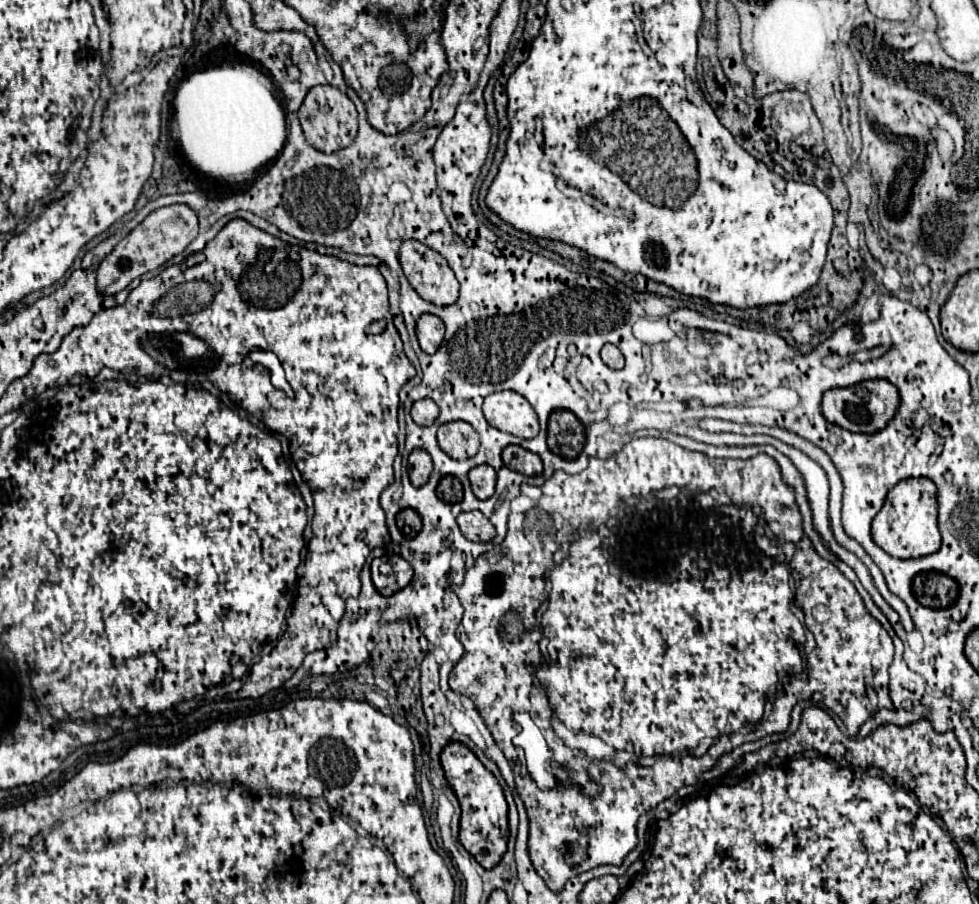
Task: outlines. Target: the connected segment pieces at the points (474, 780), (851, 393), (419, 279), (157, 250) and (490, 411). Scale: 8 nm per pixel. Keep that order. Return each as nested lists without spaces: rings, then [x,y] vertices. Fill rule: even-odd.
[[[451,742],[447,744],[447,748],[443,748],[441,766],[445,770],[449,786],[453,788],[461,804],[461,828],[459,828],[461,844],[469,854],[475,856],[475,860],[483,868],[497,866],[507,850],[507,836],[509,836],[507,802],[497,778],[461,742]]]
[[[867,380],[867,382],[861,382],[857,386],[851,386],[851,388],[835,388],[835,390],[829,390],[823,394],[823,416],[849,430],[849,432],[861,432],[861,434],[875,434],[879,430],[883,430],[891,420],[893,416],[897,414],[897,408],[899,408],[899,390],[887,382],[887,380]]]
[[[417,240],[399,246],[399,264],[417,294],[437,306],[453,304],[459,296],[459,282],[447,260]]]
[[[173,204],[173,206],[165,206],[151,212],[101,262],[97,270],[97,290],[107,296],[115,296],[115,292],[121,292],[131,280],[141,278],[145,272],[163,266],[175,254],[183,252],[197,238],[197,232],[199,232],[197,214],[185,204]]]
[[[513,390],[493,392],[485,398],[483,414],[491,426],[519,438],[535,438],[539,420],[531,404]]]

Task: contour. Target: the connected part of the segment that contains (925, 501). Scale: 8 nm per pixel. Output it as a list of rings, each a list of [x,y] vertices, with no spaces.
[[[929,478],[901,480],[885,498],[881,512],[871,526],[873,542],[893,558],[929,556],[941,548],[941,534],[937,528],[937,486]]]

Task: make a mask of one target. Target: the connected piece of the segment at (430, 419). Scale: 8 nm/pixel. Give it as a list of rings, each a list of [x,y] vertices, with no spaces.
[[[423,398],[423,400],[413,402],[411,418],[415,420],[415,424],[419,424],[419,426],[431,426],[437,416],[439,416],[439,406],[431,398]]]

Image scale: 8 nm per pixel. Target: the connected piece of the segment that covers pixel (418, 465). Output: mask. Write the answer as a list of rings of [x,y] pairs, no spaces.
[[[415,448],[411,454],[409,454],[409,478],[415,486],[423,486],[429,476],[433,472],[433,462],[431,462],[431,456],[427,452],[423,452],[421,448]]]

